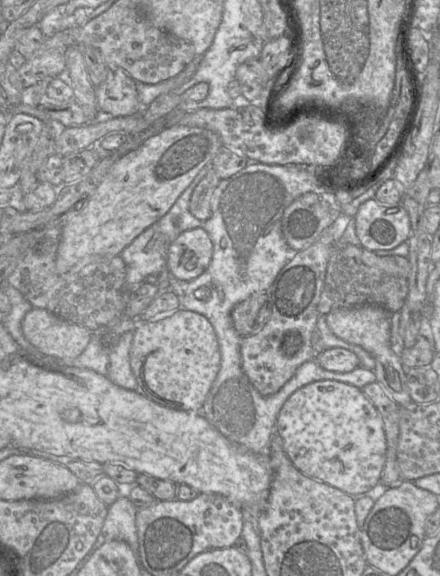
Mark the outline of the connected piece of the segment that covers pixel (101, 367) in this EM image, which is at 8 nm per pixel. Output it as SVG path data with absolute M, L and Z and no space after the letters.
M106 328L95 329L92 331L91 339L84 351L74 359L57 359L44 357L40 354L32 354L31 359L36 363L44 362L46 366L69 366L91 369L105 377L114 384L132 391L139 392L139 385L131 370L129 353L133 341L133 332L128 331L120 336L110 333Z

